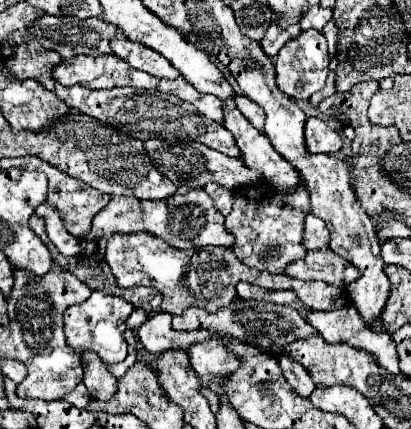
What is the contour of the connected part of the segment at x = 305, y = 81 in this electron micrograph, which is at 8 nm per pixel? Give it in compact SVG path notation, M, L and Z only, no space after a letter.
M309 29L299 33L299 37L285 43L285 47L275 57L275 71L277 71L277 87L295 101L307 101L315 91L321 91L329 71L329 57L327 57L327 41L323 33Z

